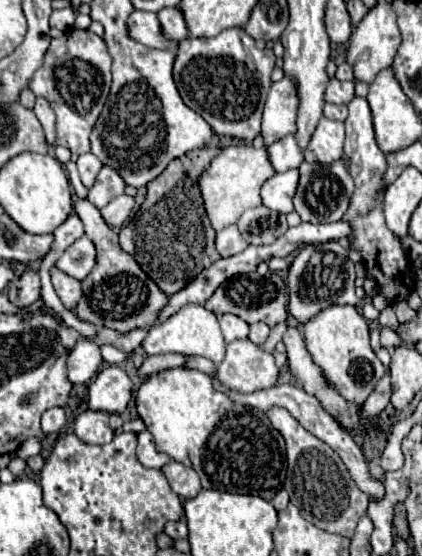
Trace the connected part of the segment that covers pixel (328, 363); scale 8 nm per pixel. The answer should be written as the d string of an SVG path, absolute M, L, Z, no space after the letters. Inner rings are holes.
M328 306L320 310L312 320L304 324L306 348L310 350L314 362L322 366L328 382L344 396L358 404L364 404L368 394L374 390L378 380L384 376L386 368L376 358L370 346L368 322L356 306Z

